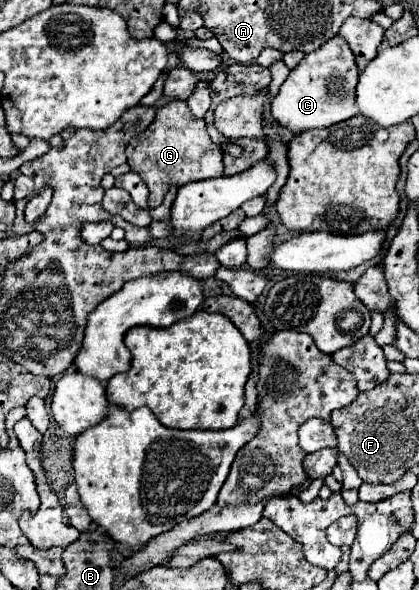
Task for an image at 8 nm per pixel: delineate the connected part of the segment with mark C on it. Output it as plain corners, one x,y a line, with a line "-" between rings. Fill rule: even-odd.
335,36
331,38
331,42
325,42
319,50
307,54
299,62
299,66
291,70
279,94
271,102
271,114
281,126
291,130
293,134
313,128
327,128
337,122
349,120
351,116
359,114
359,108
355,104
357,80
359,68
355,66
355,58
351,58
347,42

